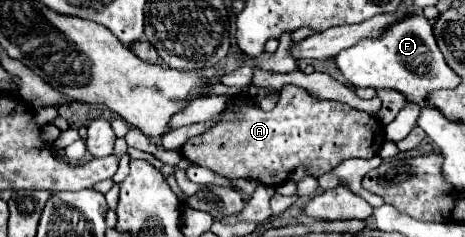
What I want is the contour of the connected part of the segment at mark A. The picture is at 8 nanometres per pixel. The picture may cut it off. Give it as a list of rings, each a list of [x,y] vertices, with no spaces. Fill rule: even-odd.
[[[285,85],[281,89],[279,103],[271,111],[259,109],[257,103],[251,101],[251,97],[233,97],[227,109],[223,111],[223,121],[211,127],[209,131],[205,131],[203,135],[189,139],[183,145],[183,157],[227,179],[253,179],[269,187],[279,187],[289,179],[289,175],[301,163],[307,163],[313,175],[319,177],[331,171],[333,167],[337,167],[345,159],[375,157],[381,145],[383,145],[383,125],[373,115],[357,111],[339,101],[315,101],[305,89],[295,85]]]

